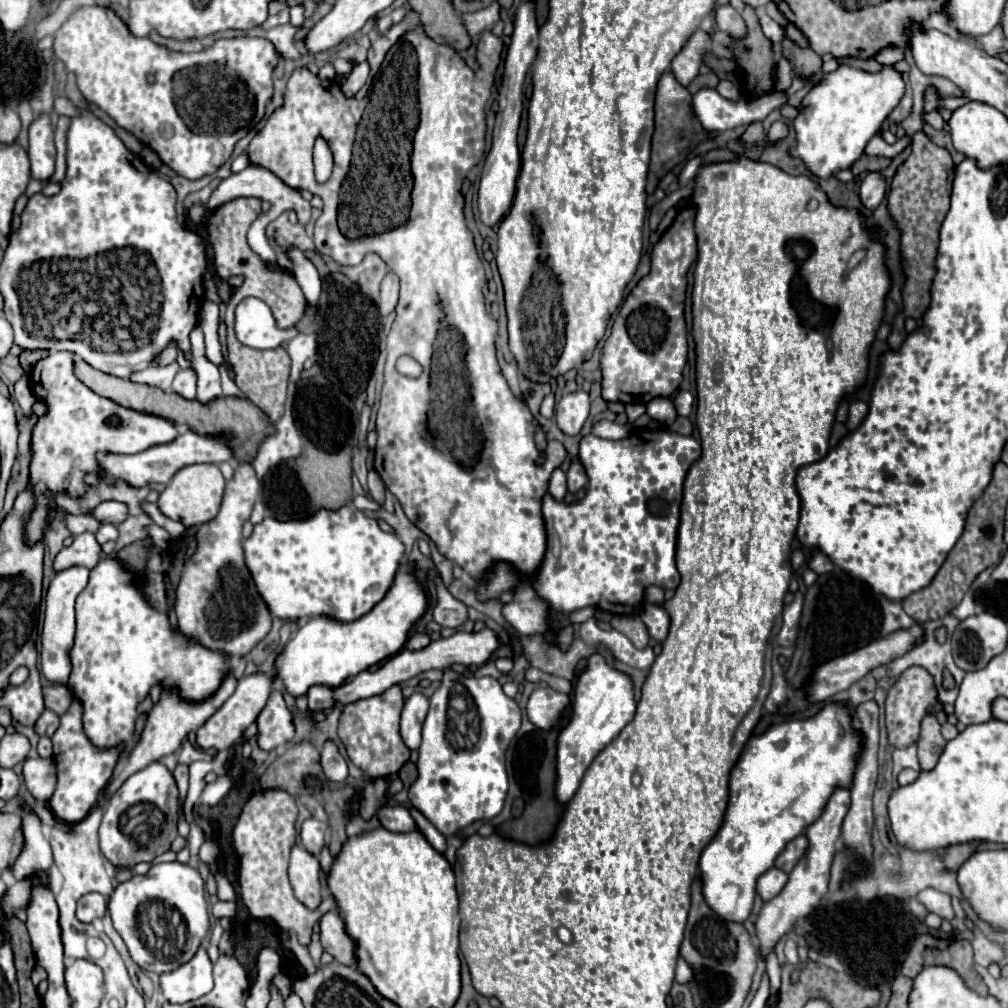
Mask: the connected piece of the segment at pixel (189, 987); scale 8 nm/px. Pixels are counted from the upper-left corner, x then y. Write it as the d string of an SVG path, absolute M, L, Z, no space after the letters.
M201 946L197 956L177 968L177 972L161 974L161 992L167 1002L171 1004L185 1004L197 1000L213 990L213 976L211 976L211 960Z

